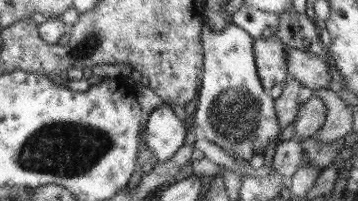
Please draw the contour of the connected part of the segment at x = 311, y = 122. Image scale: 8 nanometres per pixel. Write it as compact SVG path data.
M312 96L305 104L299 107L294 118L294 137L298 142L304 138L315 136L326 121L327 107L325 103L315 96Z

